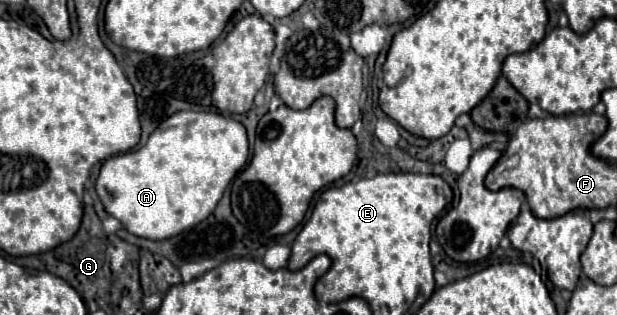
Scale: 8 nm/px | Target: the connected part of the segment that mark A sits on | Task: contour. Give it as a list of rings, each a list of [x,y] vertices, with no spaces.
[[[179,111],[161,123],[139,149],[109,157],[97,175],[95,191],[105,211],[143,239],[161,241],[207,219],[225,187],[249,155],[245,127],[221,113]]]

